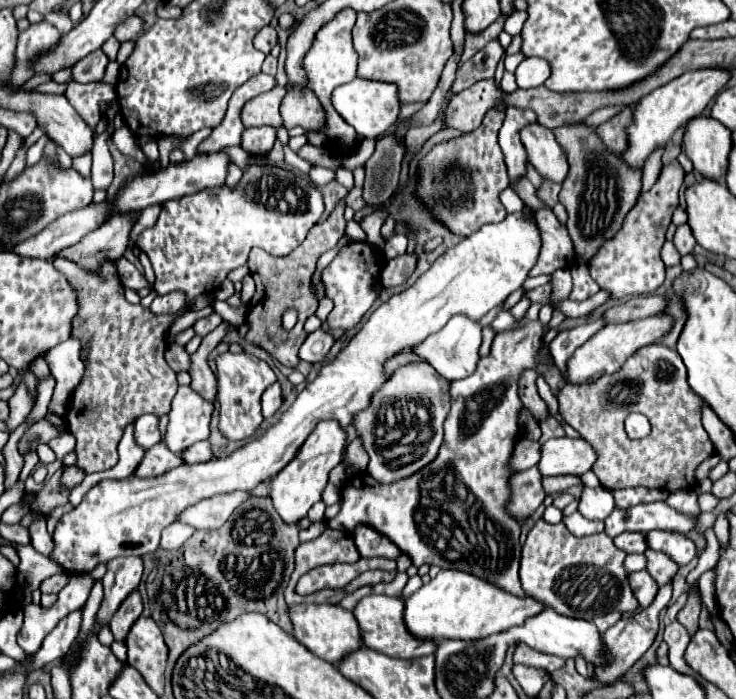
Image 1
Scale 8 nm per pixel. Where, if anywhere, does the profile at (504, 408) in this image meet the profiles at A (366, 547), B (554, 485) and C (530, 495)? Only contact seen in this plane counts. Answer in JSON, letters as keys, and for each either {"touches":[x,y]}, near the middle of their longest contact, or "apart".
{"A":{"touches":[380,533]},"B":"apart","C":{"touches":[507,501]}}

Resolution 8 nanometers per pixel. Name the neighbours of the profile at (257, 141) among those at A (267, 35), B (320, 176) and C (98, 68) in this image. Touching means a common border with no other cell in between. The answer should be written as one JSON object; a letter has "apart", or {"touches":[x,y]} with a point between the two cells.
{"A":"apart","B":"apart","C":"apart"}

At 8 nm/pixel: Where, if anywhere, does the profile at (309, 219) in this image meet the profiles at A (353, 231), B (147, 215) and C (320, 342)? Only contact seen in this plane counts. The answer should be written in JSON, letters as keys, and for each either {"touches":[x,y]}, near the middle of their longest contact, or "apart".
{"A":"apart","B":{"touches":[152,226]},"C":"apart"}

